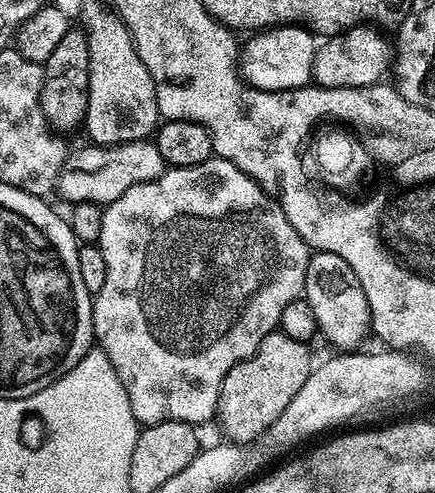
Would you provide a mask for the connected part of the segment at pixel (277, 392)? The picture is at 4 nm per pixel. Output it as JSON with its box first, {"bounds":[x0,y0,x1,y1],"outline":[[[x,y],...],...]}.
{"bounds":[216,332,312,443],"outline":[[[275,332],[264,336],[264,340],[260,340],[260,348],[224,376],[224,384],[220,384],[216,423],[227,443],[254,442],[271,429],[309,378],[312,369],[310,349],[307,343]]]}

